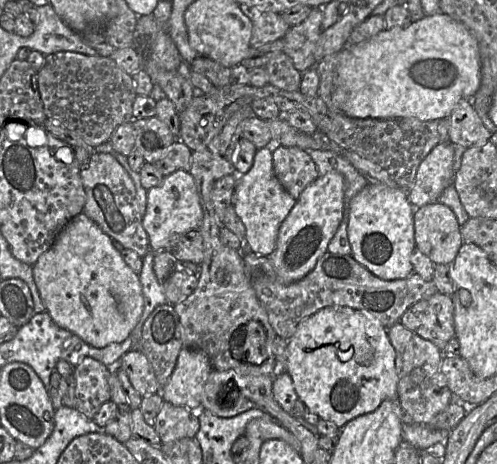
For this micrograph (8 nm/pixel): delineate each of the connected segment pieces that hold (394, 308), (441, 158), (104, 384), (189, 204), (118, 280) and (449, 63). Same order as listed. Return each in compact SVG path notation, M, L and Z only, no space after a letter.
M247 251L243 253L243 261L245 274L253 287L257 298L267 311L272 328L277 335L286 340L286 342L294 335L298 325L303 320L325 307L346 306L368 311L379 317L381 323L388 328L399 322L405 311L414 303L438 292L432 280L426 281L417 273L413 272L407 278L403 279L383 280L359 264L352 255L333 254L328 251L318 259L314 269L310 273L303 279L291 283L285 283L277 277L270 257L257 255Z
M441 142L420 163L413 187L407 191L415 208L436 202L454 176L454 144Z
M86 357L75 366L76 410L92 419L102 404L110 401L110 371L96 359Z
M177 170L165 176L158 186L148 190L142 223L149 237L150 249L154 253L164 251L164 247L172 238L199 229L202 220L203 210L195 180L189 171Z
M83 213L64 226L32 271L54 322L95 348L123 342L139 322L144 308L139 275L124 261L111 237Z
M439 13L425 16L404 28L384 29L362 43L346 45L338 56L332 102L349 118L439 120L448 117L460 101L471 99L480 83L481 60L476 38L458 20Z

